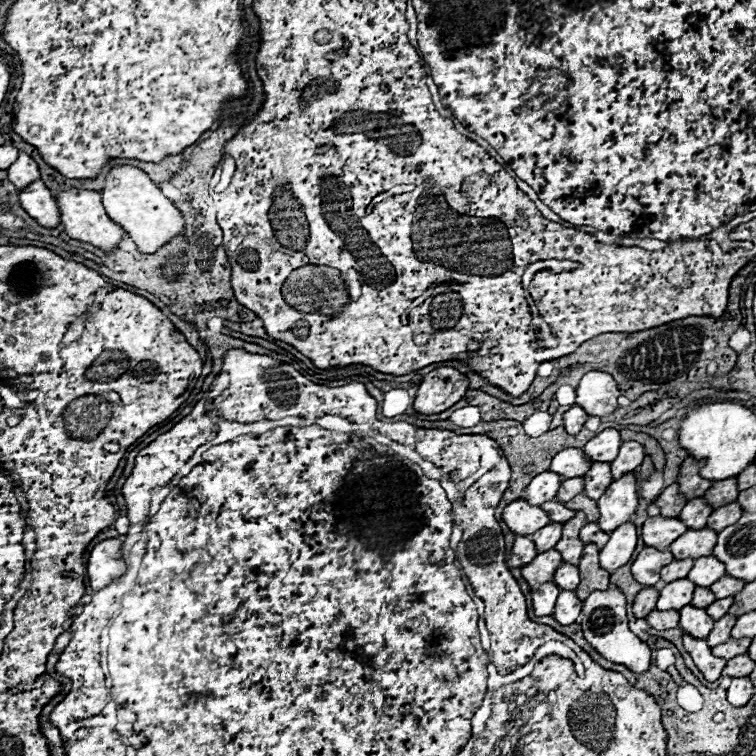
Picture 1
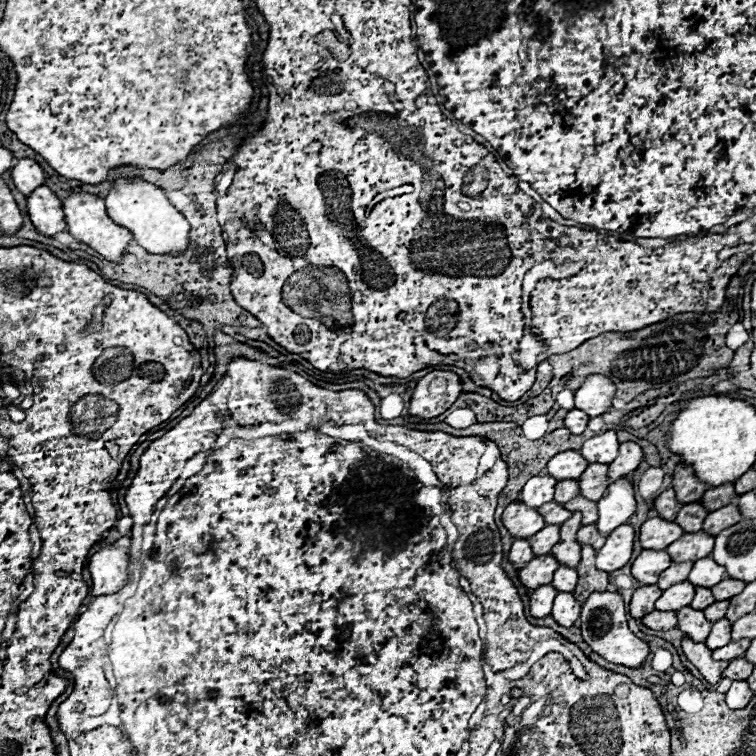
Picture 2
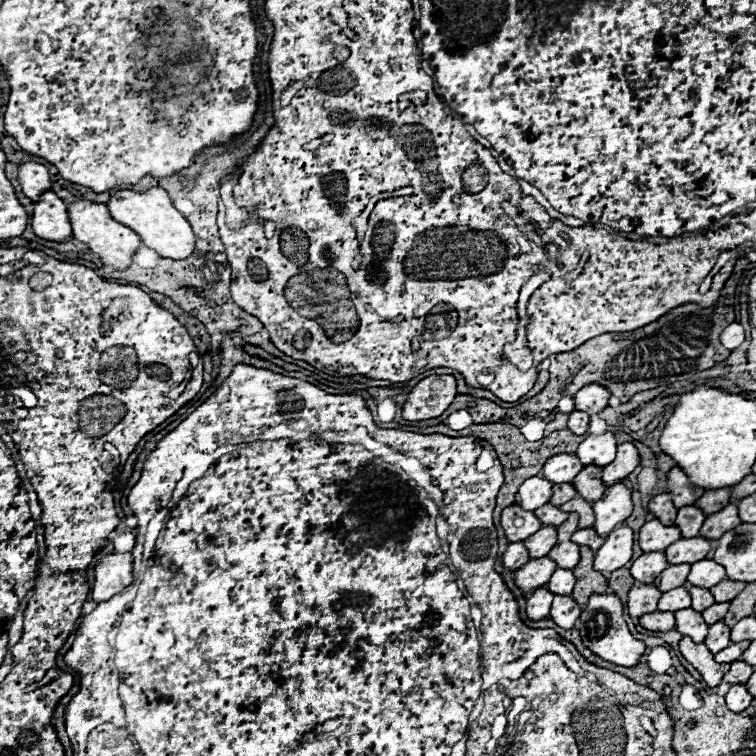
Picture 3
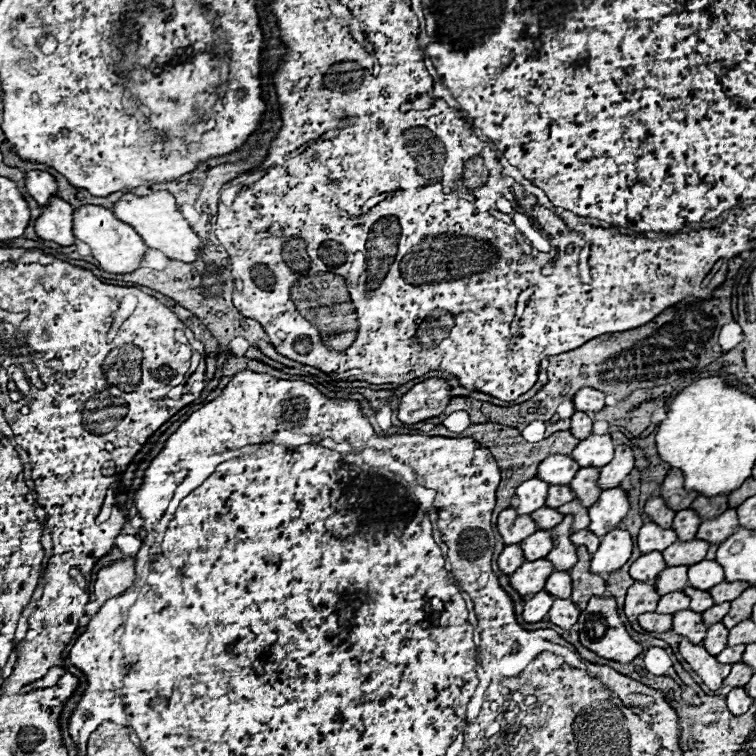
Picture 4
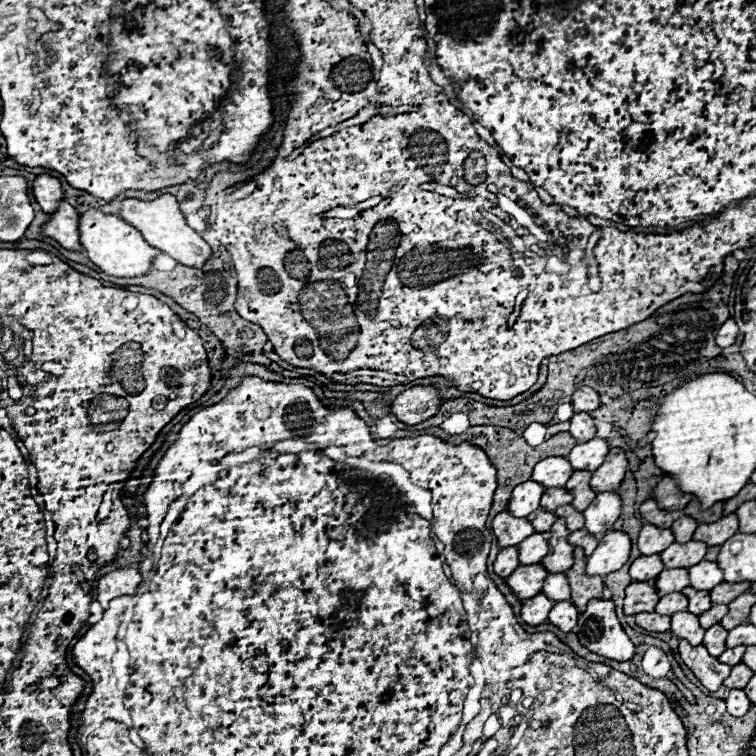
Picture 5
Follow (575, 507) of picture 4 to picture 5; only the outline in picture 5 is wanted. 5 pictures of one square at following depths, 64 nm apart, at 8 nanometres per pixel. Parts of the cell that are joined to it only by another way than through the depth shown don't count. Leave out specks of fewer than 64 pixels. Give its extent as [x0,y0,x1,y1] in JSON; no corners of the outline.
[554,504,584,532]

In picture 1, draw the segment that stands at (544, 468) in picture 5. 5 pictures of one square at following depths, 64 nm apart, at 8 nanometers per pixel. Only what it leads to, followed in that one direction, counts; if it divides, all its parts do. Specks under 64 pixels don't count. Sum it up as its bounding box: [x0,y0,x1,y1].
[550,448,592,478]

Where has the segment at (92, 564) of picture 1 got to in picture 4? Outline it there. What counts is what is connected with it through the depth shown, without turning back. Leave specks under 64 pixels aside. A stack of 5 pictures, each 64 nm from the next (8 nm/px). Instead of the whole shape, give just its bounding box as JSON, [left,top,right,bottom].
[94,558,136,604]

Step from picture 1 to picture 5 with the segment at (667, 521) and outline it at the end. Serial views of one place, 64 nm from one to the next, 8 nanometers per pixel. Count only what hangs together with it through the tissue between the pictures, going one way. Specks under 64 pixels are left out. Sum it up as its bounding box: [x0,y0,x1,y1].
[638,524,674,556]

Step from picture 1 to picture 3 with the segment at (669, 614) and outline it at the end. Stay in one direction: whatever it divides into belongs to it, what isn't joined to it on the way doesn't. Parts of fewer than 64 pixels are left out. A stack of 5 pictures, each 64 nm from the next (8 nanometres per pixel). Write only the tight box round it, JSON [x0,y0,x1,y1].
[640,612,676,632]

